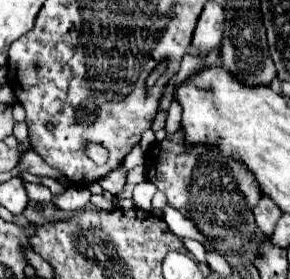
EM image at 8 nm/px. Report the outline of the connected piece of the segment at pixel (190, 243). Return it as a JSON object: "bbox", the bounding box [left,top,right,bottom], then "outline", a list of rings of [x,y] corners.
{"bbox":[182,238,206,263],"outline":[[[182,238],[182,242],[196,260],[206,263],[206,252],[201,243],[190,238]]]}

